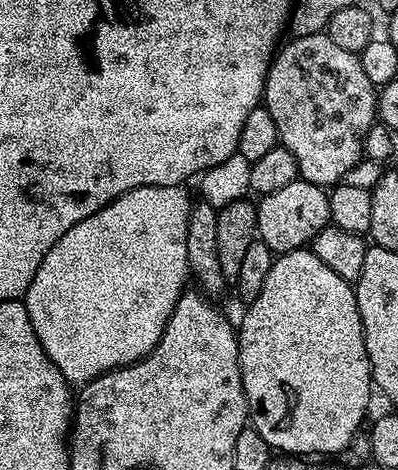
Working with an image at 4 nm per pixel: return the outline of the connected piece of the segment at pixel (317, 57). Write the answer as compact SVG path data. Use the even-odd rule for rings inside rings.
M326 31L296 36L288 41L288 44L286 41L276 51L272 59L267 81L263 83L262 103L269 114L273 114L273 122L277 122L280 145L297 158L300 177L319 187L329 188L331 184L339 184L347 172L363 158L365 134L377 122L377 88L366 77L360 57L349 50L341 50L341 46L337 46L337 42L333 42Z

